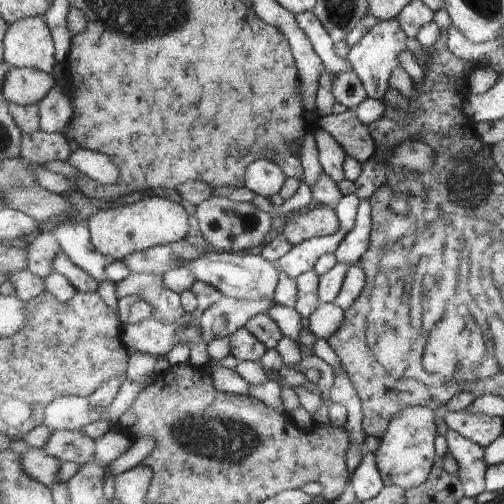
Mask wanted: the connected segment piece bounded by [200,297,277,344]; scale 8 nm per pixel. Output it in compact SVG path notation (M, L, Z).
M223 297L223 300L202 314L202 337L207 344L218 338L230 337L245 327L254 316L269 315L274 304L277 304L274 300L252 301Z

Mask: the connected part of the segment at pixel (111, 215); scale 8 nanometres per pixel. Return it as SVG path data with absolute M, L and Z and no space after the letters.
M149 197L128 206L95 211L87 221L92 242L98 251L113 261L123 261L134 252L141 252L182 241L189 234L189 216L183 206L165 198Z

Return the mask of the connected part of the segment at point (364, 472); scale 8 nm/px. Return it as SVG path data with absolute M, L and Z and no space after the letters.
M367 452L352 476L352 488L356 493L357 501L364 503L379 496L385 486L376 463L376 454Z

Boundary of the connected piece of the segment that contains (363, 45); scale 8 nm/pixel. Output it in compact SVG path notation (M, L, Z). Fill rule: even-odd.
M391 19L379 21L379 24L361 42L350 48L347 59L363 81L369 97L383 101L383 96L390 87L391 75L400 65L399 55L408 50L407 39L407 33L402 29L401 23L397 19Z

